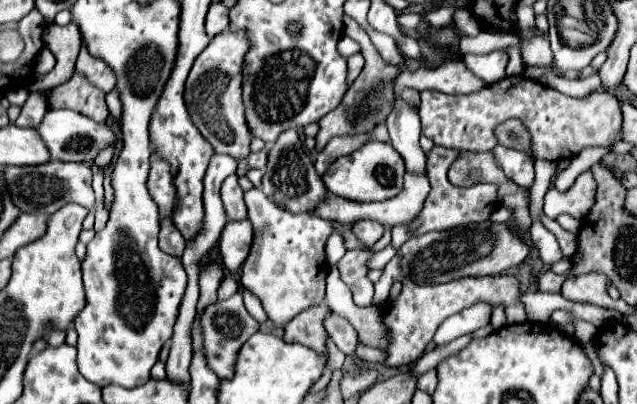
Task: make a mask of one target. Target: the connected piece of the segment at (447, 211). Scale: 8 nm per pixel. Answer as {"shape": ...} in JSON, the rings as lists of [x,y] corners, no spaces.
{"shape":[[[434,146],[432,152],[428,152],[428,180],[432,186],[430,194],[426,198],[426,204],[424,204],[418,220],[414,220],[414,224],[408,224],[406,228],[402,228],[402,226],[392,228],[392,242],[390,244],[394,246],[394,250],[400,250],[400,246],[408,238],[426,234],[430,230],[450,230],[450,228],[458,228],[462,224],[488,220],[490,214],[500,206],[496,184],[478,184],[478,186],[470,186],[470,188],[458,188],[448,182],[446,172],[450,168],[450,162],[454,162],[456,154],[460,154],[460,152],[462,151],[450,150],[444,146]]]}

